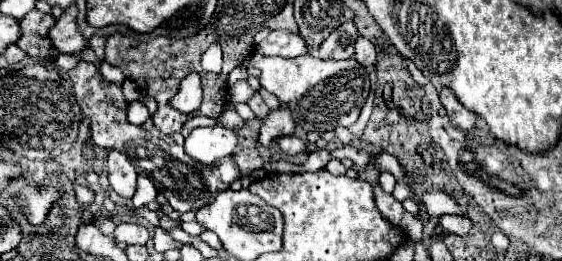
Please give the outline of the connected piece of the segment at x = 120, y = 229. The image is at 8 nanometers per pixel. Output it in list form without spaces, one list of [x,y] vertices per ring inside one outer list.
[[[119,224],[113,232],[113,238],[117,240],[117,244],[147,244],[149,240],[149,232],[143,226],[137,224]]]

